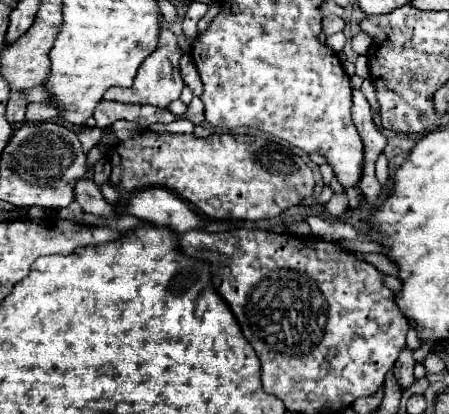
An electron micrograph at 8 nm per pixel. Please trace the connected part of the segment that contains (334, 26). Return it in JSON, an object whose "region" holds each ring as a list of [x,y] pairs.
{"region":[[[324,17],[324,19],[322,19],[322,31],[324,31],[326,37],[332,35],[332,33],[342,31],[344,25],[346,25],[346,23],[344,23],[344,19],[340,19],[340,17]]]}

